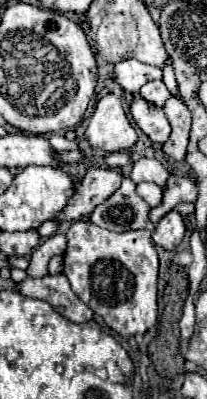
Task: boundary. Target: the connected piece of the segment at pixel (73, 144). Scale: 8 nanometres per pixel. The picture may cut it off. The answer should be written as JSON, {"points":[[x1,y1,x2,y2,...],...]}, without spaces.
{"points":[[52,135,48,137,50,139,50,145,56,149,56,151,72,151,72,149,80,149,78,141,70,141,66,139,64,135]]}

